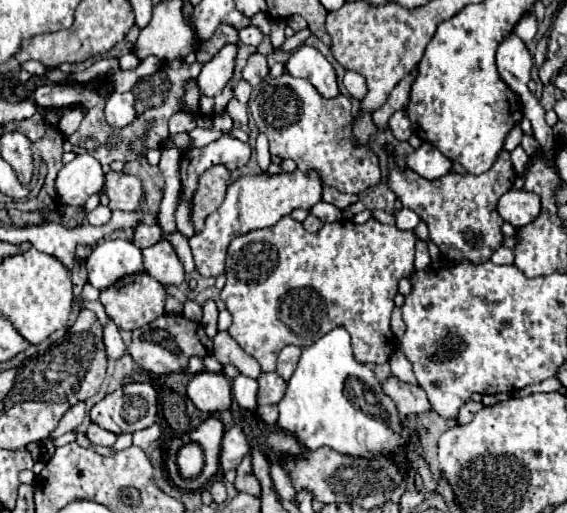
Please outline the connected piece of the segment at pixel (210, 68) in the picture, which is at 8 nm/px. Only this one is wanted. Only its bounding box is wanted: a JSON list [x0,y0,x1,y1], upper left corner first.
[198,44,236,96]

